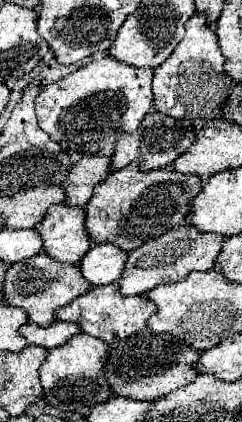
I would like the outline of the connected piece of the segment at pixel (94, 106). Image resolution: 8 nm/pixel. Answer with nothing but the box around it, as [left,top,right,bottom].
[36,56,154,154]

